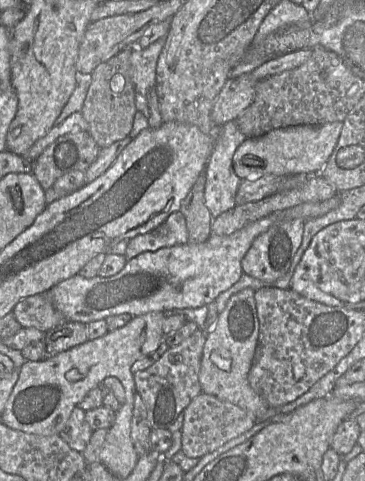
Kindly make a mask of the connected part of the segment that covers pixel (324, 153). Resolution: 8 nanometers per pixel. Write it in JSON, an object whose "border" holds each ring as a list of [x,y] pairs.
{"border":[[[342,122],[298,125],[275,129],[260,137],[246,138],[233,155],[233,170],[241,180],[264,175],[288,177],[319,174],[337,144],[342,127]]]}

